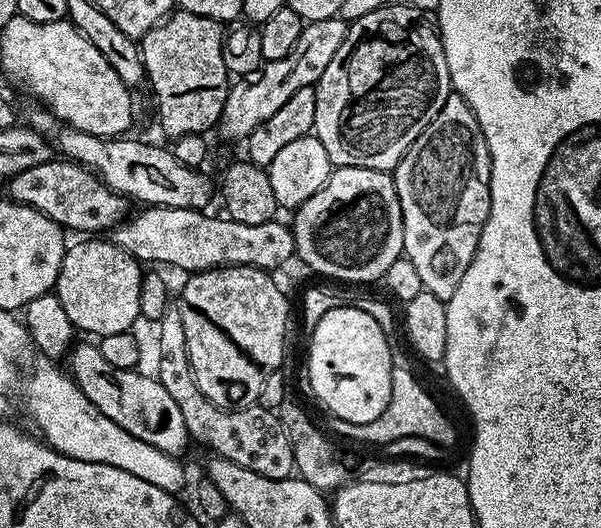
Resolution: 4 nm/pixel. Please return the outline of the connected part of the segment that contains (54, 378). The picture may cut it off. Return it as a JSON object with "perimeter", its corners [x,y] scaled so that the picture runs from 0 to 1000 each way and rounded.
{"perimeter":[[[67,682],[40,731],[47,777],[53,782],[62,811],[68,814],[65,820],[78,843],[123,871],[203,886],[203,894],[216,894],[216,902],[230,902],[230,909],[256,917],[256,924],[270,924],[281,932],[295,932],[293,928],[304,924],[306,883],[298,866],[263,856],[263,848],[243,841],[243,833],[230,833],[230,826],[216,826],[210,811],[196,811],[190,795],[176,795],[176,788],[170,788],[170,780],[163,780],[163,773],[156,773],[156,765],[143,758],[143,750],[118,714],[93,693],[98,691],[92,684]]]}

